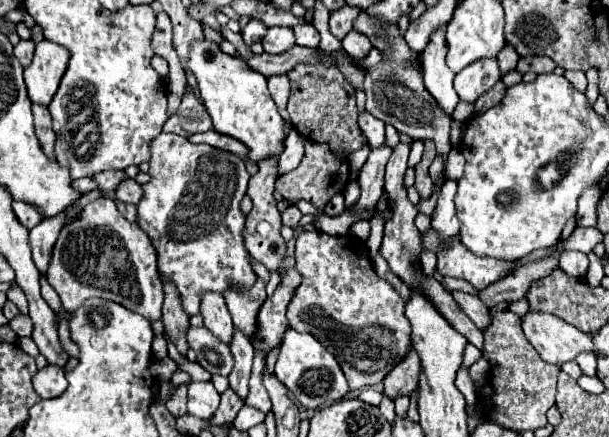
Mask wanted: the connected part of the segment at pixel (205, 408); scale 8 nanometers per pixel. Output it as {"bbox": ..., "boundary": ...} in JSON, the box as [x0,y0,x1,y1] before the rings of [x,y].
{"bbox":[188,382,220,420],"boundary":[[[192,382],[188,386],[188,414],[210,420],[218,410],[220,394],[216,392],[212,382]]]}

